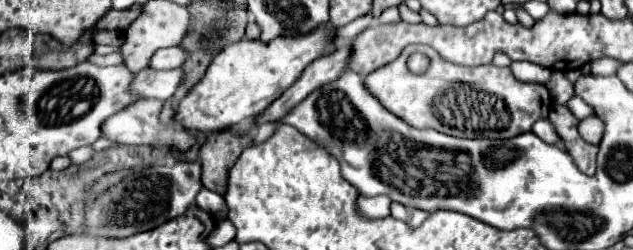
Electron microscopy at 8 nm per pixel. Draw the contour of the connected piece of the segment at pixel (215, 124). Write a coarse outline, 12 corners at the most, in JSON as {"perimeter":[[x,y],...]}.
{"perimeter":[[334,29],[268,43],[244,37],[214,57],[174,119],[216,133],[262,113]]}

